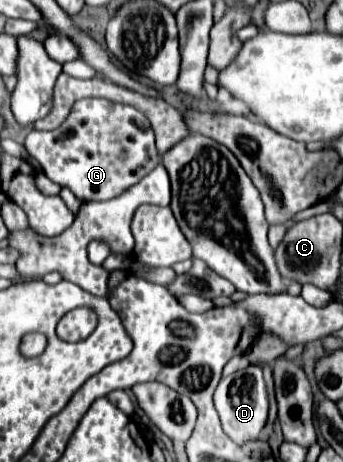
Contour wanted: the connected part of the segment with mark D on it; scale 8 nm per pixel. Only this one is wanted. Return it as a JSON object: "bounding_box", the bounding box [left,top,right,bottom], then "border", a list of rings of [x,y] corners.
{"bounding_box":[214,366,268,446],"border":[[[248,366],[244,370],[238,370],[238,372],[222,378],[214,392],[214,406],[220,414],[222,430],[226,432],[226,436],[232,442],[242,446],[246,442],[258,440],[258,436],[268,420],[268,394],[266,394],[264,378],[262,378],[262,368]]]}

